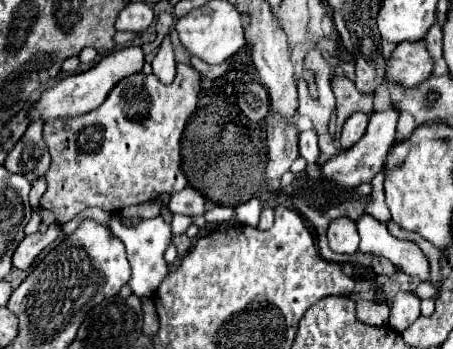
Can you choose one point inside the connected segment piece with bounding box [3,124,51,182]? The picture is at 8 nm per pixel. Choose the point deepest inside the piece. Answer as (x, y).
(29, 157)

